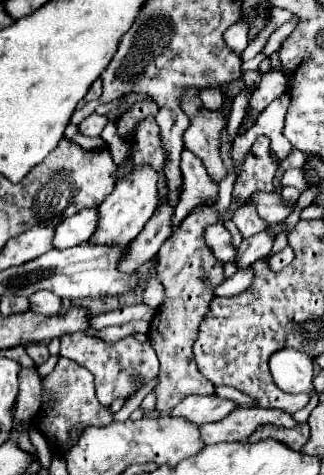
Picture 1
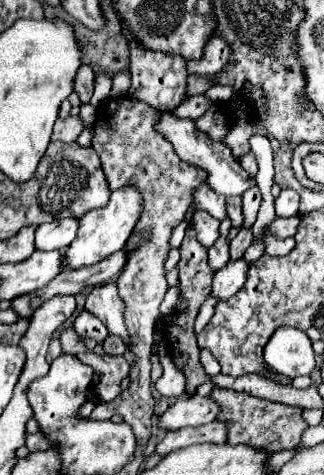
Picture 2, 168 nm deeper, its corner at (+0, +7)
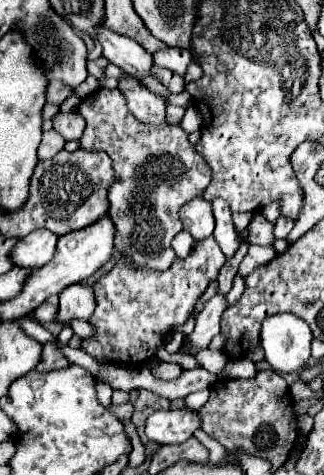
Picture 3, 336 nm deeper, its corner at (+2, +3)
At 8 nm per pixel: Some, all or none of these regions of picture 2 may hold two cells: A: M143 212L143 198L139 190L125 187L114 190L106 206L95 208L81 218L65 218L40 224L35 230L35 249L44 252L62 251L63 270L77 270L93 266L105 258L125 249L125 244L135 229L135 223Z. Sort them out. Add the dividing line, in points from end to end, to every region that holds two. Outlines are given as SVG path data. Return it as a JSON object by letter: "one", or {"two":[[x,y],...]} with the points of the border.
{"A":{"two":[[78,218],[76,234],[63,251]]}}

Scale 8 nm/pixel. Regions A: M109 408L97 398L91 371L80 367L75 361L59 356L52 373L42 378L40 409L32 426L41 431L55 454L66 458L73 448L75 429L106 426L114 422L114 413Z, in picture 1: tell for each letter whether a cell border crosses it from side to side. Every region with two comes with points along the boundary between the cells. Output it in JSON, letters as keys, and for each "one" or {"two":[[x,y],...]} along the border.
{"A":"one"}

